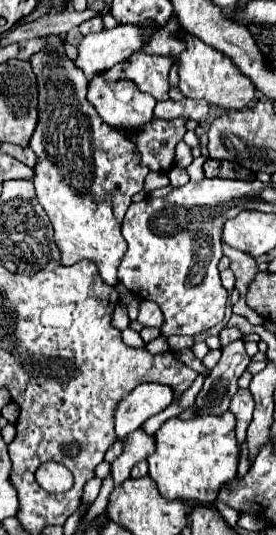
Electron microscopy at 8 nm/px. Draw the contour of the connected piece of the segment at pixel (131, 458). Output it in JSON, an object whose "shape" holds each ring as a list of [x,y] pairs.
{"shape":[[[142,427],[138,431],[132,431],[126,439],[124,439],[124,451],[122,455],[112,463],[112,479],[114,485],[126,481],[126,477],[130,477],[130,471],[134,465],[138,465],[140,461],[148,459],[154,453],[154,435],[148,435]]]}

